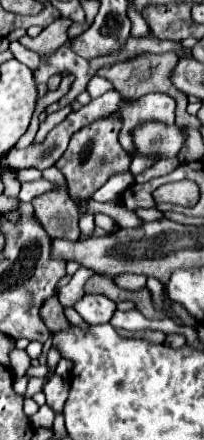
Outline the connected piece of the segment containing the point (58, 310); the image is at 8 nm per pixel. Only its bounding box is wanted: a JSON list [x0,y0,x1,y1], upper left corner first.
[41,297,71,333]

